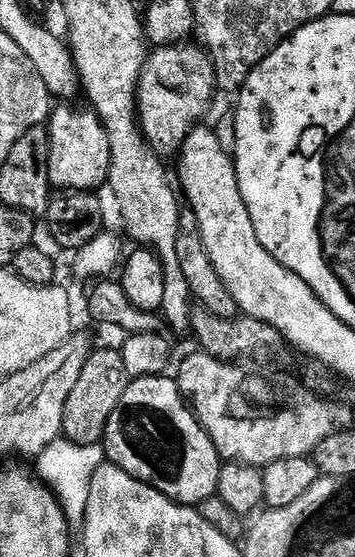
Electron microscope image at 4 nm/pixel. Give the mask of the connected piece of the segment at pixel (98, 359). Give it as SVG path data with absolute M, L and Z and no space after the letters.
M103 347L100 351L92 350L84 361L77 385L73 387L64 403L62 438L68 439L71 443L79 443L82 447L99 443L107 422L120 406L128 382L129 376L125 369L122 350L115 348L114 351L111 347Z

